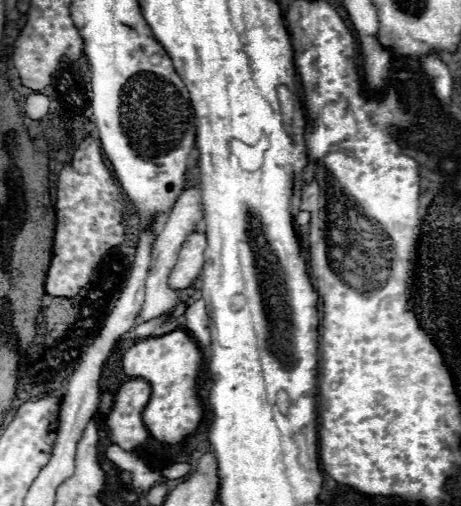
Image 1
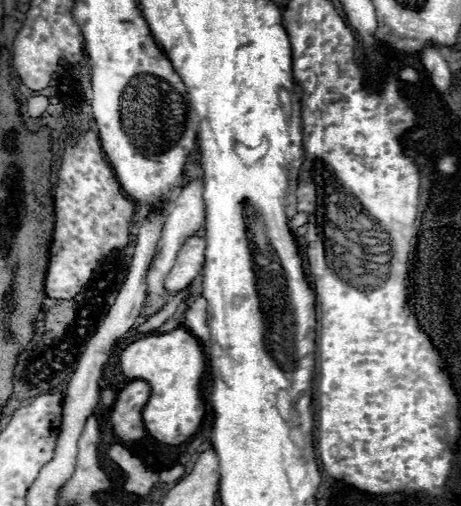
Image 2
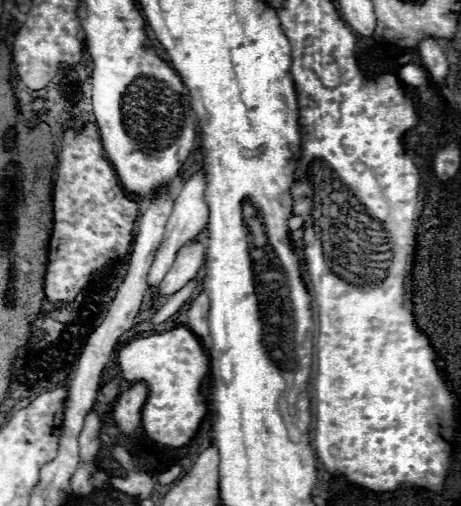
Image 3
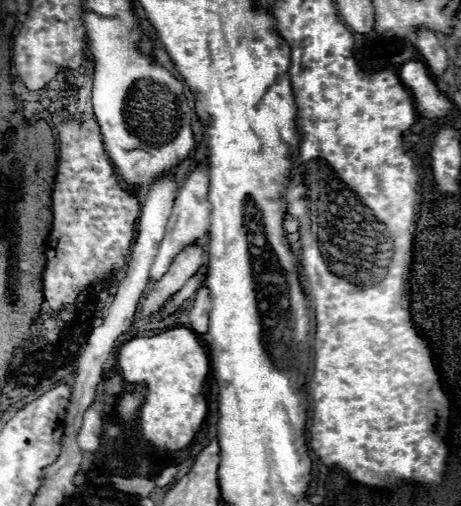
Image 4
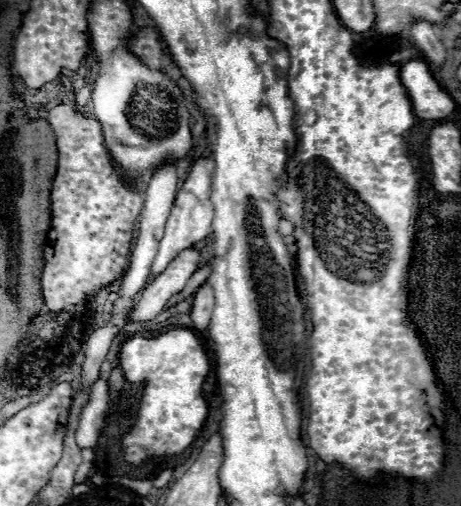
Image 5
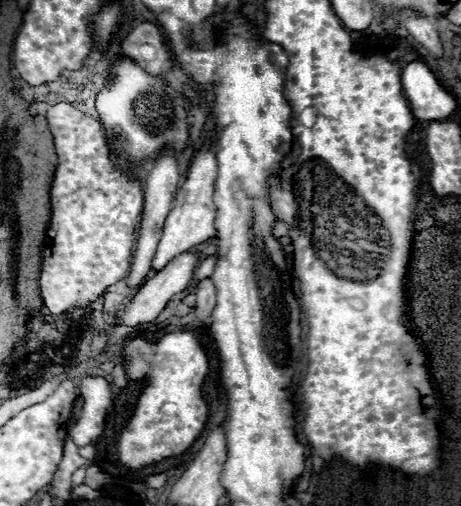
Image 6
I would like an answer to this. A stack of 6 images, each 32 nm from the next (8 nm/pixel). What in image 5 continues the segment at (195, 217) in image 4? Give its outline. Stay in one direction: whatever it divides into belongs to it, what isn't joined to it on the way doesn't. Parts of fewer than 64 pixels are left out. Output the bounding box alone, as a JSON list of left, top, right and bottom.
[152,158,214,276]

